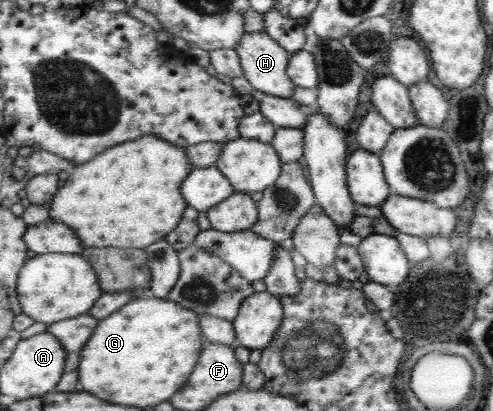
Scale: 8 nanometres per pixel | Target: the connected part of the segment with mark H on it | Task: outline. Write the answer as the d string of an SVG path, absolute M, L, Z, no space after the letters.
M266 31L258 33L246 32L246 34L242 34L242 40L233 48L240 58L244 77L248 79L253 89L266 95L281 98L289 98L294 95L296 86L287 76L286 72L291 53L284 50Z

